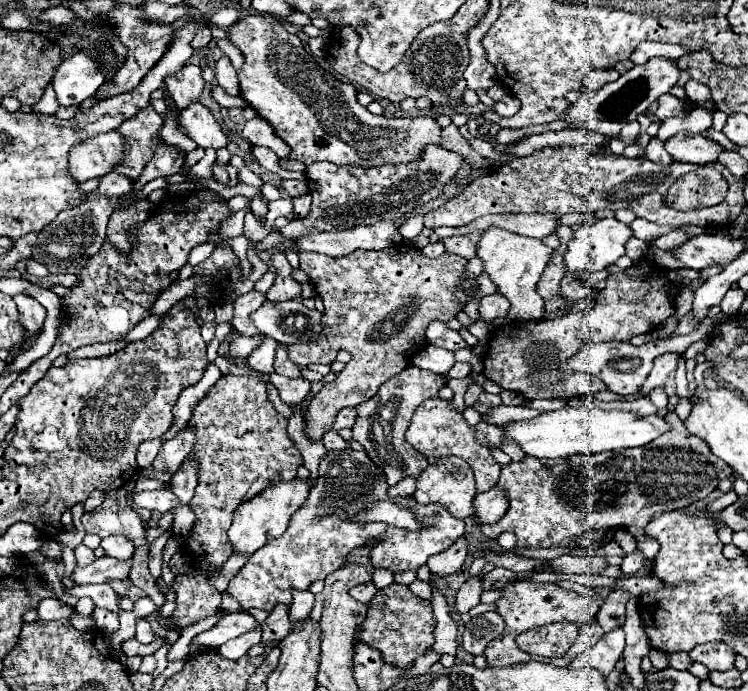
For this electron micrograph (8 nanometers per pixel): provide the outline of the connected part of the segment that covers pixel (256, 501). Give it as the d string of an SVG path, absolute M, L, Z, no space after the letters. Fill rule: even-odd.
M280 481L268 487L264 493L256 495L254 499L242 503L234 513L232 527L228 529L228 541L232 543L232 551L240 555L252 555L268 541L268 537L280 537L288 529L288 521L294 515L294 511L302 507L304 499L308 497L308 491L310 487L306 481Z

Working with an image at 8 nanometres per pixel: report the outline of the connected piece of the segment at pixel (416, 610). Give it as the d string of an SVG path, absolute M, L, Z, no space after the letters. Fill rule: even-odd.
M392 583L376 593L368 603L368 615L358 625L358 643L366 643L382 653L382 659L394 667L410 667L424 651L434 645L436 619L430 601L414 595L408 585Z

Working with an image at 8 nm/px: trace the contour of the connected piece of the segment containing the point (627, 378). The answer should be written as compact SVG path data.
M720 313L718 317L706 317L692 333L688 335L674 335L670 339L656 339L656 341L650 341L650 343L644 343L640 347L632 345L632 343L596 343L596 345L590 345L590 347L582 347L566 365L562 365L558 371L550 371L550 373L536 373L534 379L540 383L540 385L552 385L552 383L558 383L562 379L562 375L566 373L574 373L574 371L584 371L584 373L590 373L594 377L598 377L608 391L612 393L618 393L618 395L634 395L642 389L642 385L646 383L646 377L650 375L652 371L652 365L654 365L654 359L662 353L684 353L694 341L700 341L700 339L708 339L712 335L712 327L716 327L716 323L722 323L724 315Z

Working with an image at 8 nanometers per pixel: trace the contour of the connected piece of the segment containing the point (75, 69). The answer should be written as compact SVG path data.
M74 53L64 59L50 81L62 107L80 105L84 99L92 97L102 83L104 75L86 53Z

